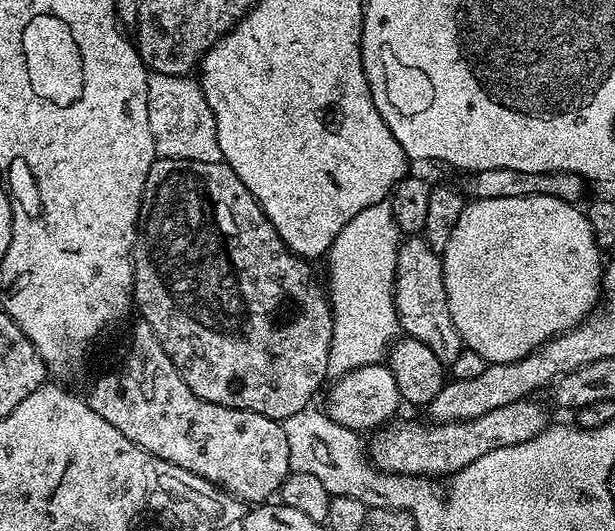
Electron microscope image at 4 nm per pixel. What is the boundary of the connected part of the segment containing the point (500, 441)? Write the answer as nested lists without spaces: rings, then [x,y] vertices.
[[[535,398],[519,399],[510,405],[502,405],[502,409],[490,409],[490,413],[482,413],[482,417],[465,419],[458,423],[428,424],[415,423],[408,419],[405,423],[389,422],[381,426],[366,443],[366,455],[372,466],[379,471],[391,475],[414,475],[417,477],[451,476],[461,471],[470,461],[478,461],[478,457],[486,457],[494,449],[506,449],[510,445],[520,445],[522,441],[530,441],[538,437],[550,419]]]

